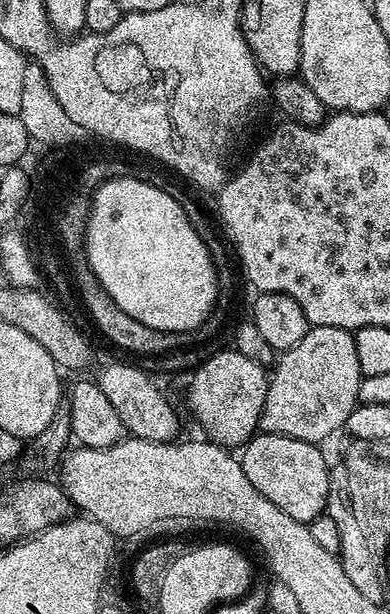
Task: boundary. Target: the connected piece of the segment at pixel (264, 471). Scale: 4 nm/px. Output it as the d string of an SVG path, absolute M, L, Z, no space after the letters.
M258 433L244 444L239 458L247 481L251 481L271 505L279 505L287 517L295 517L295 521L308 525L315 517L326 514L329 506L331 463L325 460L321 450L318 444L299 441L295 437Z

